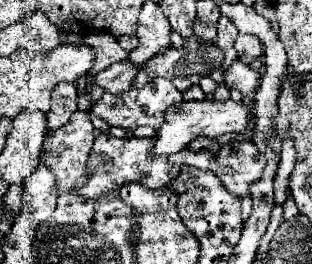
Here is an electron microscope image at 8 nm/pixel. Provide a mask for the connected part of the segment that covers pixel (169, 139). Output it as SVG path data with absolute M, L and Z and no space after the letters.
M218 100L180 102L180 104L176 104L176 106L166 110L164 122L156 130L156 136L154 136L152 156L182 152L198 136L206 136L206 138L218 140L222 134L246 132L248 128L252 128L252 116L250 116L250 110L248 110L248 106L244 102L234 102L234 100L226 100L226 102L218 102Z

